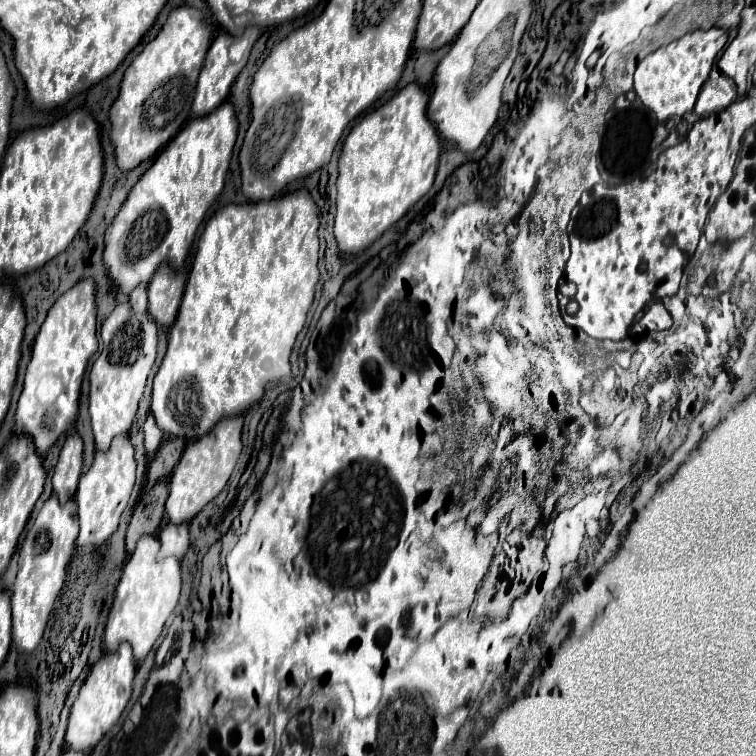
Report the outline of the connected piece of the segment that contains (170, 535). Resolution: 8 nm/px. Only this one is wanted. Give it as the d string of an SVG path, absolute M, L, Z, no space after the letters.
M187 523L165 525L159 531L159 541L161 541L161 551L165 555L181 559L189 549L189 525Z

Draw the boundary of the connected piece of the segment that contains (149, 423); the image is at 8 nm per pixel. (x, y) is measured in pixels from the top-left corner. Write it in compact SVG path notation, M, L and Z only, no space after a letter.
M153 415L147 417L147 421L145 421L145 425L143 425L143 431L145 431L145 451L151 455L151 453L155 453L155 451L159 449L161 437L163 437L163 433L161 433L161 429L157 427Z

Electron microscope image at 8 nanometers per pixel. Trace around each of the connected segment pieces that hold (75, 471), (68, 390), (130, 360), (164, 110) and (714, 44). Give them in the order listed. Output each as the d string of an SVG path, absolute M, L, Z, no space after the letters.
M77 433L69 435L59 461L55 465L55 475L53 475L53 491L59 497L59 501L67 503L69 499L75 497L77 491L77 481L81 475L81 465L83 465L83 441Z
M83 279L55 301L33 343L33 355L15 413L15 431L31 437L37 455L45 455L77 421L81 381L91 355L97 351L95 315L95 285Z
M121 301L105 319L101 339L103 349L89 373L89 413L95 447L97 451L107 451L115 435L127 435L137 415L137 405L143 397L145 381L157 355L157 325L149 313L133 313L129 303Z
M177 7L169 13L157 37L127 67L119 95L109 109L109 137L115 147L117 165L123 171L135 169L139 163L151 159L185 125L209 45L211 29L205 15L195 7Z
M699 29L693 33L687 33L685 37L655 49L649 53L635 71L633 89L641 103L649 107L659 121L667 121L671 117L683 117L689 113L697 101L697 95L701 91L701 85L709 77L711 65L715 63L717 55L723 51L727 43L727 31L723 29Z

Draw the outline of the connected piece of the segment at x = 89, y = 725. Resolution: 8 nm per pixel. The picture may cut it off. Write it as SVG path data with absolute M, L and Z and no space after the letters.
M123 643L115 653L105 653L87 675L85 683L81 685L79 697L75 699L69 715L69 725L65 733L65 743L73 751L89 753L103 735L119 721L129 697L131 697L131 683L135 675L135 659L131 645Z

